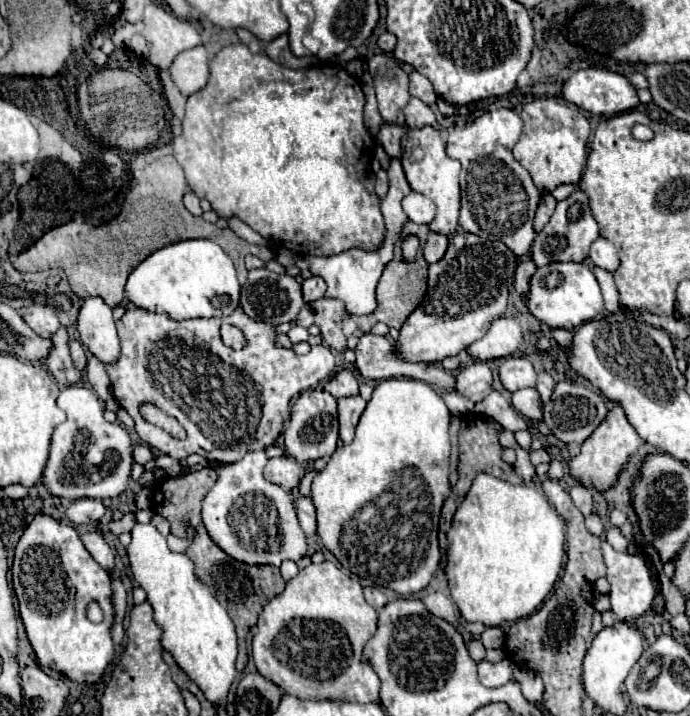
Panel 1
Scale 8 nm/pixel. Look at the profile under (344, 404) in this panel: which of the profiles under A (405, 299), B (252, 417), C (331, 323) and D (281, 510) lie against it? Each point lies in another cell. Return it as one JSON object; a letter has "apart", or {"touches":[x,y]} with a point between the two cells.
{"A":"apart","B":"apart","C":"apart","D":"apart"}

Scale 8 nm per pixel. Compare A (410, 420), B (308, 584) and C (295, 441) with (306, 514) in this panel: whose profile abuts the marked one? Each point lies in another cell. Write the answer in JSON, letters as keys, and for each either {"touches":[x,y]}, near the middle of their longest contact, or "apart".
{"A":{"touches":[315,513]},"B":"apart","C":"apart"}

